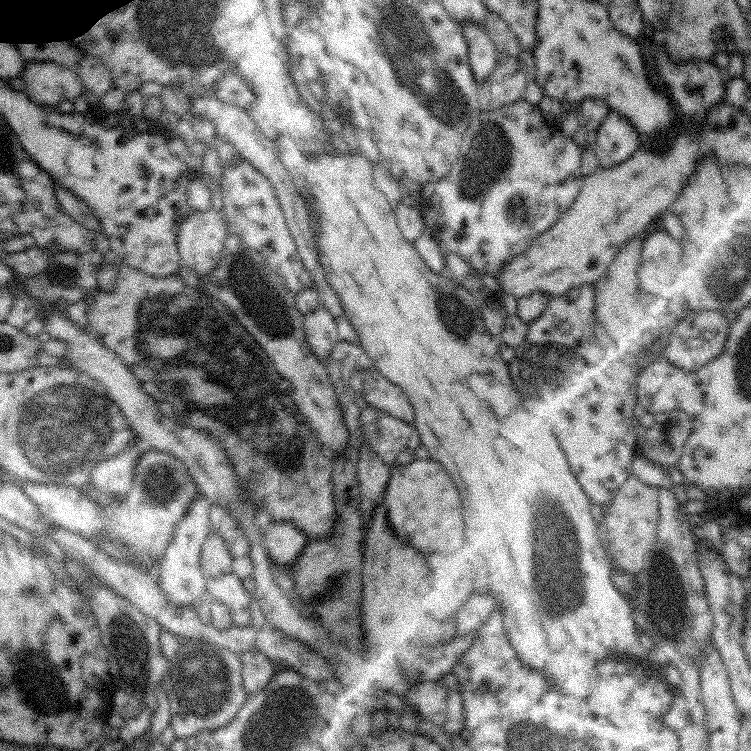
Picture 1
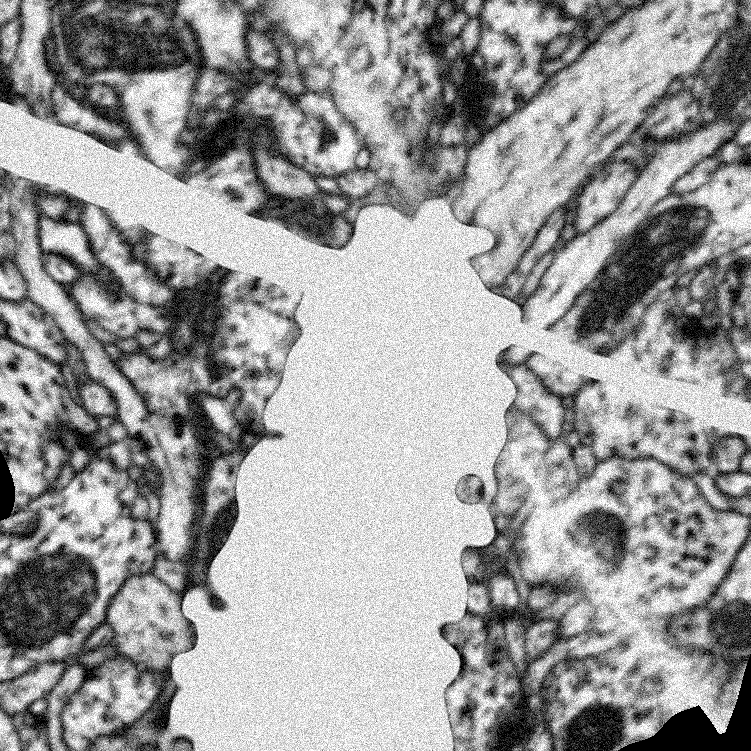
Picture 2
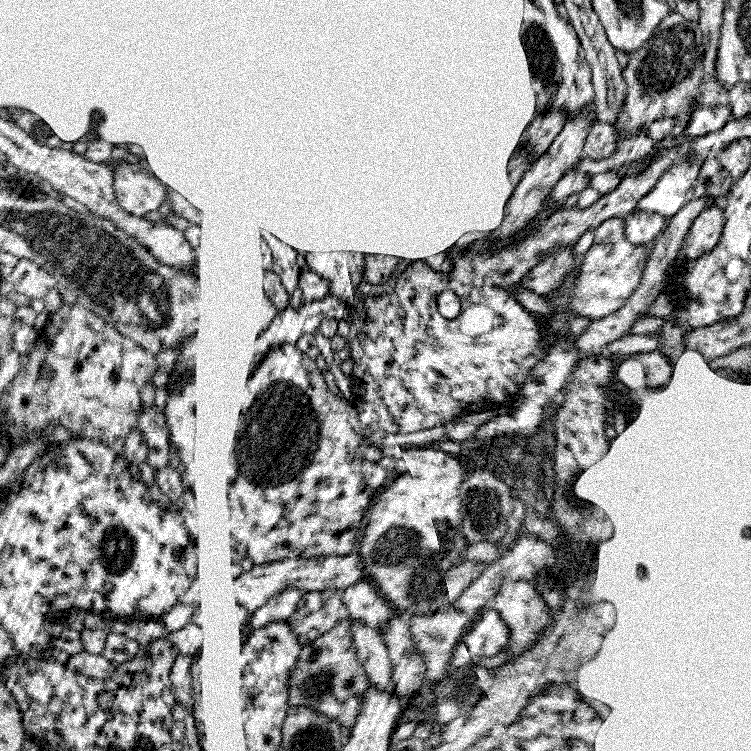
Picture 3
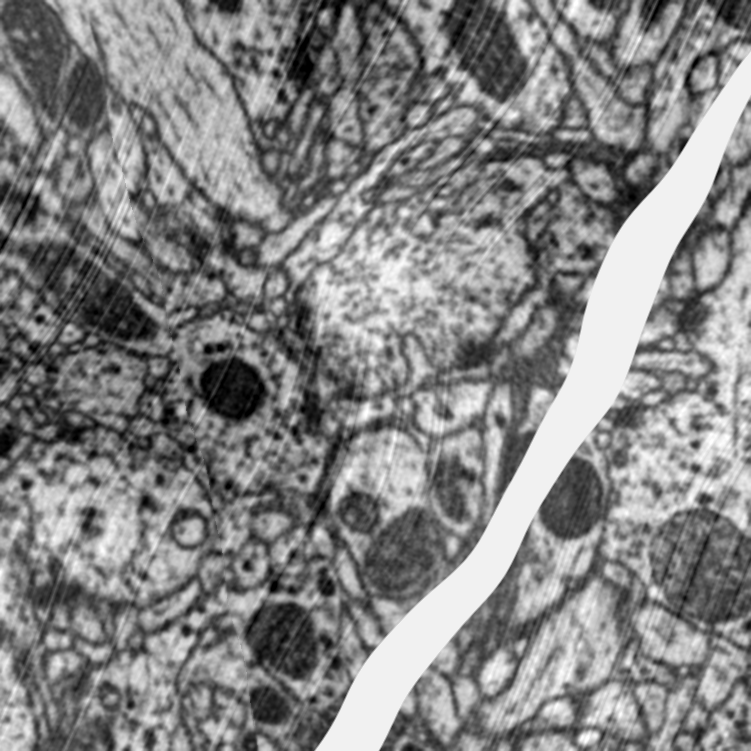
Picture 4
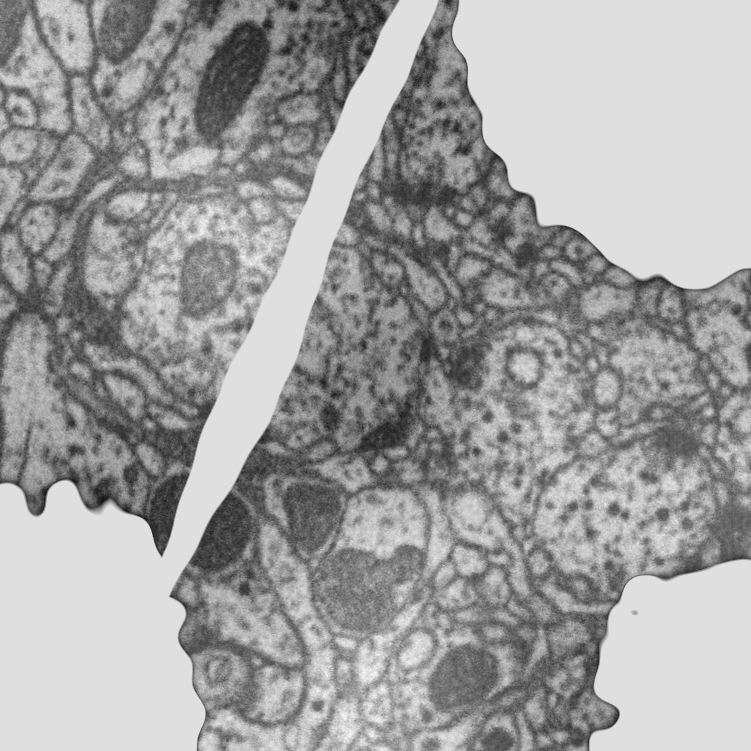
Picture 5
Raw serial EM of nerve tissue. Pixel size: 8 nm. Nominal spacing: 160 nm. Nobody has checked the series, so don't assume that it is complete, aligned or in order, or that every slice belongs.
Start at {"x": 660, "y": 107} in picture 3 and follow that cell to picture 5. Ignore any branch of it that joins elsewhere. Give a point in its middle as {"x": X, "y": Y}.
{"x": 65, "y": 24}

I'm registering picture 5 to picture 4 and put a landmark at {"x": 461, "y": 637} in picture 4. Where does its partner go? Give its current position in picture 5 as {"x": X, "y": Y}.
{"x": 323, "y": 640}

